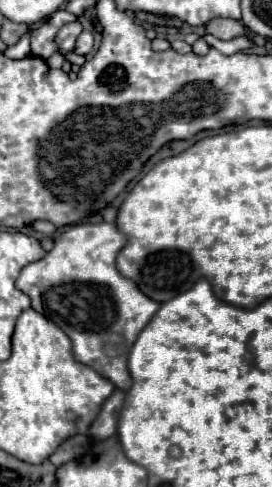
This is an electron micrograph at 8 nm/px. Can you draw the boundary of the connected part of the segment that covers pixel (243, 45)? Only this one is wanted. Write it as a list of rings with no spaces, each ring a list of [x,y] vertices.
[[[206,34],[203,37],[211,47],[215,47],[217,51],[221,51],[223,55],[233,55],[233,53],[239,53],[239,51],[247,51],[253,47],[251,39],[247,37],[237,37],[237,39],[231,39],[231,41],[223,41],[223,39],[217,39],[211,34]]]

